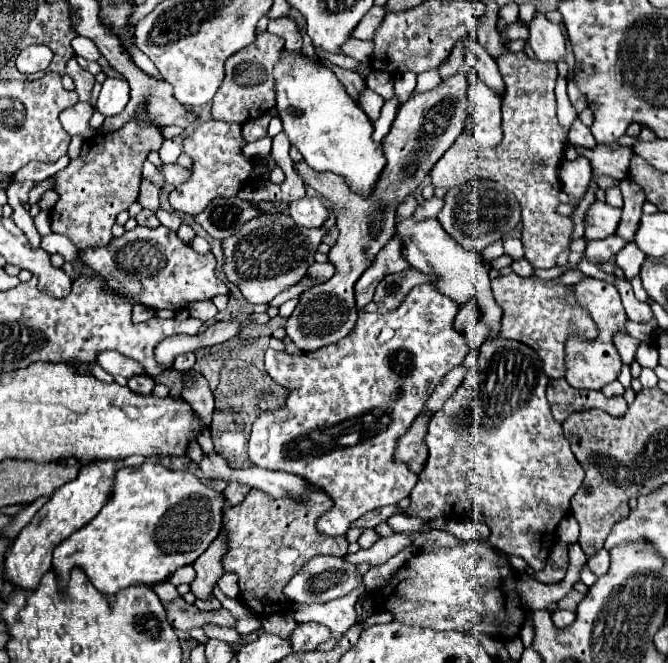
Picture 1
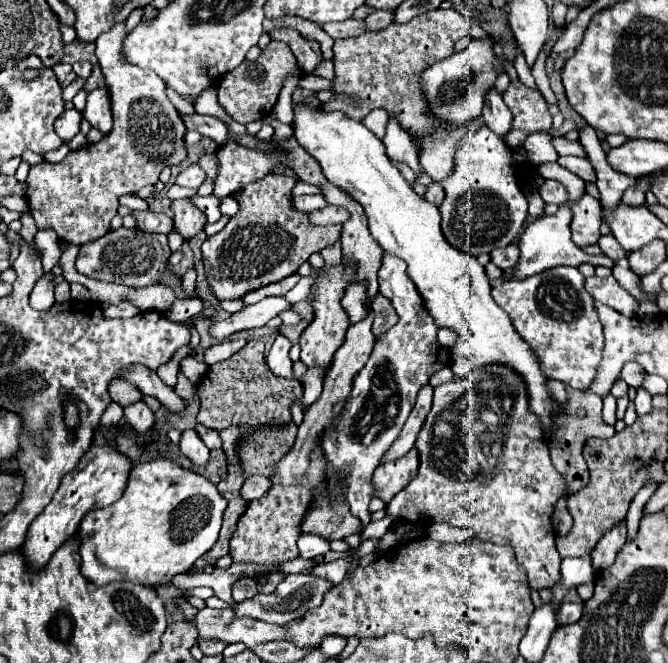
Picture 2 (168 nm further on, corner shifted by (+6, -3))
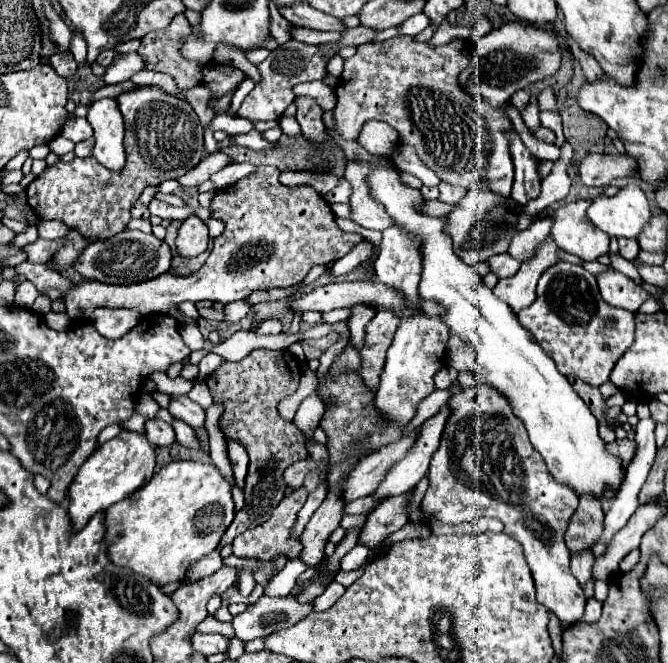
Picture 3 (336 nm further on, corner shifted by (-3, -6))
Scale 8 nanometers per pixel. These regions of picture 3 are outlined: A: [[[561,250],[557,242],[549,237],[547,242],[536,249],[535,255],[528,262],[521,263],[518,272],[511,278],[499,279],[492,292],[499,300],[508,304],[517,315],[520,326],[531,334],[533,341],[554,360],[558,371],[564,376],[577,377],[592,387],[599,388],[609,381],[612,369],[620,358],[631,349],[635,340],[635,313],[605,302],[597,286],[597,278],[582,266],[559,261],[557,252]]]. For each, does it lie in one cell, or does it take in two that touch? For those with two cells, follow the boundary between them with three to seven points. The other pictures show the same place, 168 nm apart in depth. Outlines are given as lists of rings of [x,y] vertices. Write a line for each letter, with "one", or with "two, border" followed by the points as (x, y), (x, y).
A: two, border (558, 260), (539, 276), (535, 288), (535, 300), (529, 306), (524, 307), (517, 315)

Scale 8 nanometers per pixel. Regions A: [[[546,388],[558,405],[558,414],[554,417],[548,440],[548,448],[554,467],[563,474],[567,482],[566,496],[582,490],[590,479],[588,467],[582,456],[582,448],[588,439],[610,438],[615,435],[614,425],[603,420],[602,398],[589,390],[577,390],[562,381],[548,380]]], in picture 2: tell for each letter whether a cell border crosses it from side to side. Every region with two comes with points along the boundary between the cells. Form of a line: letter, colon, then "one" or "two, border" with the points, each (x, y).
A: one

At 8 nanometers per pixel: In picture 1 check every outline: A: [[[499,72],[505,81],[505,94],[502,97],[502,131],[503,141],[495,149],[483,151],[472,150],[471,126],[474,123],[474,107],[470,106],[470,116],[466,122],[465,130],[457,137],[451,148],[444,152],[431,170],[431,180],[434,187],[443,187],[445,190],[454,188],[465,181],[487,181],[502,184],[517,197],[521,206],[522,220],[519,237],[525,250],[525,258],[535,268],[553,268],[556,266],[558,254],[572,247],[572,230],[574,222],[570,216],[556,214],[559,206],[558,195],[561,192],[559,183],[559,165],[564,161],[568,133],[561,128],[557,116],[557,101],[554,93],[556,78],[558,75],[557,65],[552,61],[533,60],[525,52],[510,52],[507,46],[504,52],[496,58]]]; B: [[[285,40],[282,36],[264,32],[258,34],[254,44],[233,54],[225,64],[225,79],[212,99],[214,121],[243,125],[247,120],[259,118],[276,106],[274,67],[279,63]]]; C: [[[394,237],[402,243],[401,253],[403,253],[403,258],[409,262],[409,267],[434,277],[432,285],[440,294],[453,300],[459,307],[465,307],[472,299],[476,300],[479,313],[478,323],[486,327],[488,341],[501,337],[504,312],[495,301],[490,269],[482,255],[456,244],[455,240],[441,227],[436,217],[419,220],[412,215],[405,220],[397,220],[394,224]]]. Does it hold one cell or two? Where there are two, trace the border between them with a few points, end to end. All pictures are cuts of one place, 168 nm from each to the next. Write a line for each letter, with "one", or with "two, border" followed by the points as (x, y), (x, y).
A: one
B: one
C: one

